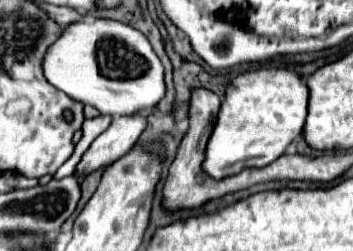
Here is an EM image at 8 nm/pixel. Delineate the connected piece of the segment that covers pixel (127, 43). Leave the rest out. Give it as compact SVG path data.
M88 17L62 27L58 41L44 55L42 69L50 85L112 117L152 111L166 91L164 67L146 35L128 23L106 17Z

